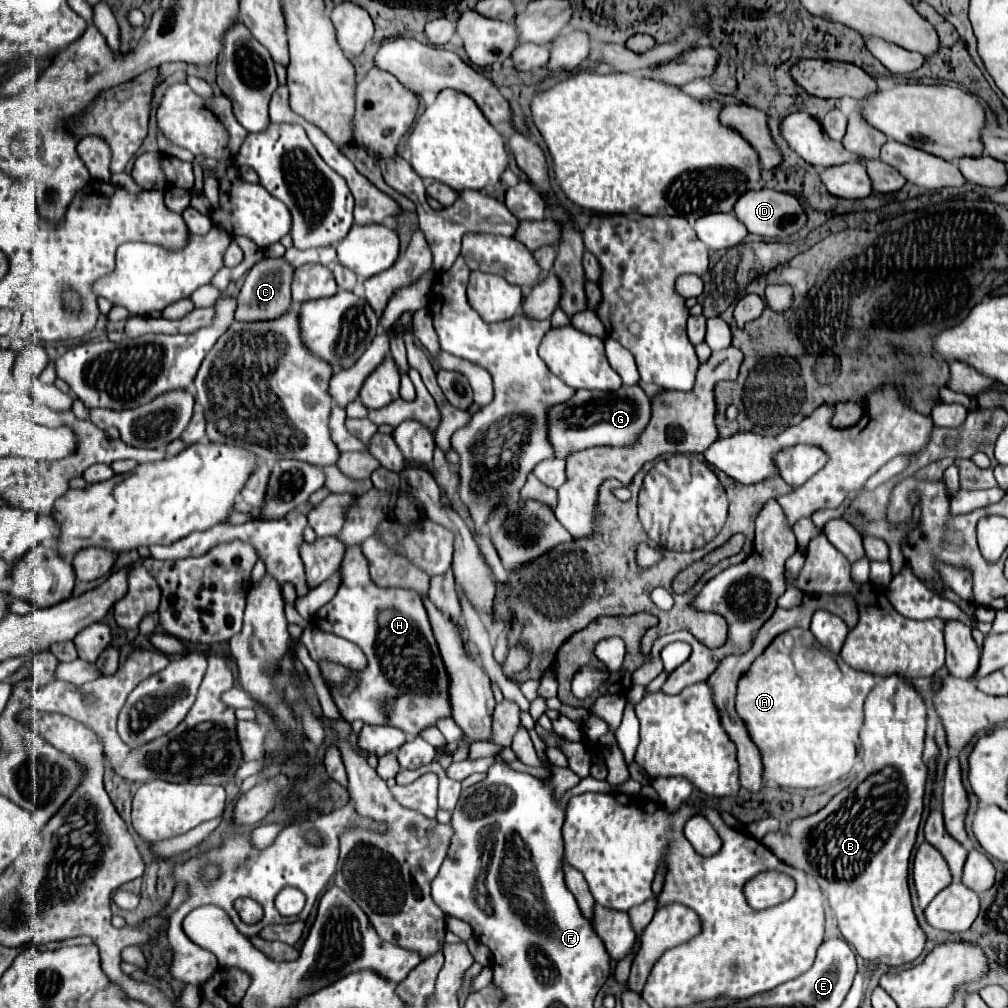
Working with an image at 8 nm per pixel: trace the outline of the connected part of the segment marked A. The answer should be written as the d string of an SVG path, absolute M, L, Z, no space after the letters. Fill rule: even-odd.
M791 629L777 635L739 681L735 703L739 717L751 727L755 745L763 751L765 781L775 781L779 787L813 789L845 777L855 765L855 745L859 745L859 727L863 725L863 701L875 683L877 677L873 673L849 667L839 653L827 651L811 631Z

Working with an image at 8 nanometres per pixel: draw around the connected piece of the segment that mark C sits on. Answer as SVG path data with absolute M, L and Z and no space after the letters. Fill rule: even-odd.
M263 259L259 261L245 277L241 293L237 297L235 321L255 323L255 321L273 321L285 315L291 309L291 275L293 267L287 267L283 259Z

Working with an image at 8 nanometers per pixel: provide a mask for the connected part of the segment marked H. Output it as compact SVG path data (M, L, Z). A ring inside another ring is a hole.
M359 547L347 549L341 567L343 567L343 579L341 579L339 591L337 591L337 595L317 613L315 621L317 621L317 627L319 627L319 629L331 631L331 633L335 633L335 635L339 635L339 637L343 637L343 639L347 639L347 641L359 645L361 651L363 651L365 657L367 657L367 669L359 673L359 677L361 677L361 687L359 687L359 691L355 691L355 695L349 695L347 699L339 697L339 695L333 695L333 699L335 699L335 703L337 703L341 715L345 717L345 721L357 721L357 719L361 719L363 723L393 725L393 727L403 729L403 731L409 733L409 735L419 735L423 729L435 727L439 719L451 717L451 701L449 701L449 683L451 683L451 679L449 679L449 673L447 673L447 669L445 669L445 665L443 665L441 651L439 651L439 645L437 645L437 641L435 641L435 635L433 635L433 629L431 629L431 621L429 621L429 617L427 617L427 609L425 609L421 597L419 597L415 591L411 591L411 589L399 589L399 587L387 587L387 589L383 589L383 587L377 587L377 585L371 581L371 577L369 577L369 565L367 565L367 559L363 557L363 553L361 553Z

